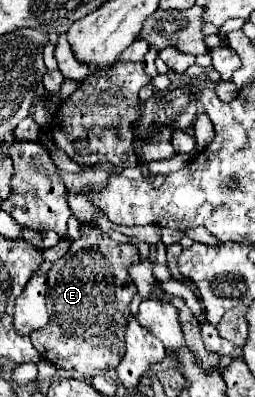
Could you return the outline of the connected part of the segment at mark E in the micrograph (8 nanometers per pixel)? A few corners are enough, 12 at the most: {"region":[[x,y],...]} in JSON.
{"region":[[82,224],[48,272],[44,360],[116,368],[136,246]]}

